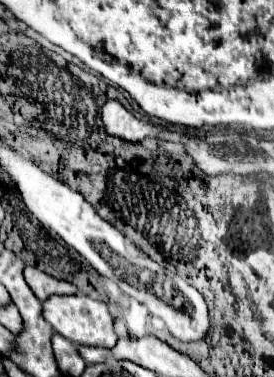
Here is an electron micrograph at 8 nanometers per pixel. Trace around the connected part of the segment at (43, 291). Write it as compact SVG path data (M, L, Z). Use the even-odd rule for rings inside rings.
M25 267L25 279L27 279L27 285L33 289L33 293L45 301L49 295L75 295L77 293L77 287L69 281L61 281L61 279L55 279L35 267Z

